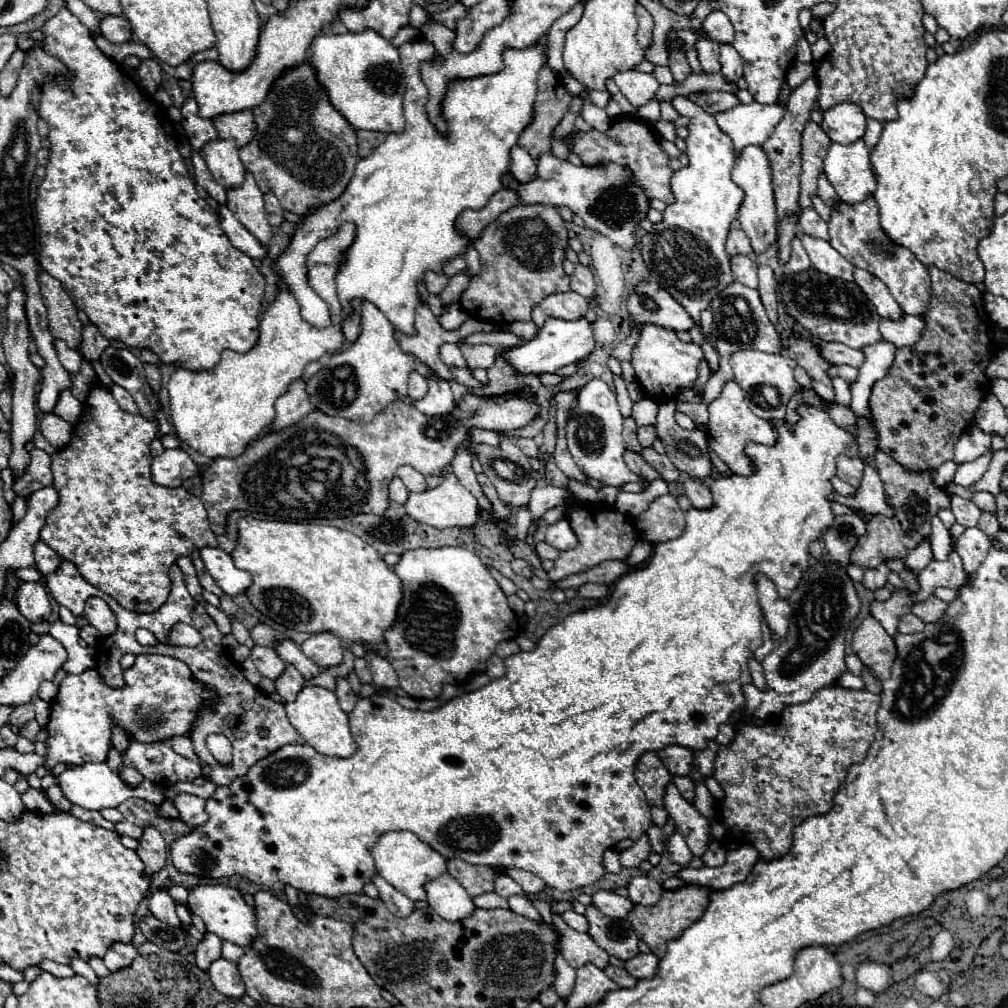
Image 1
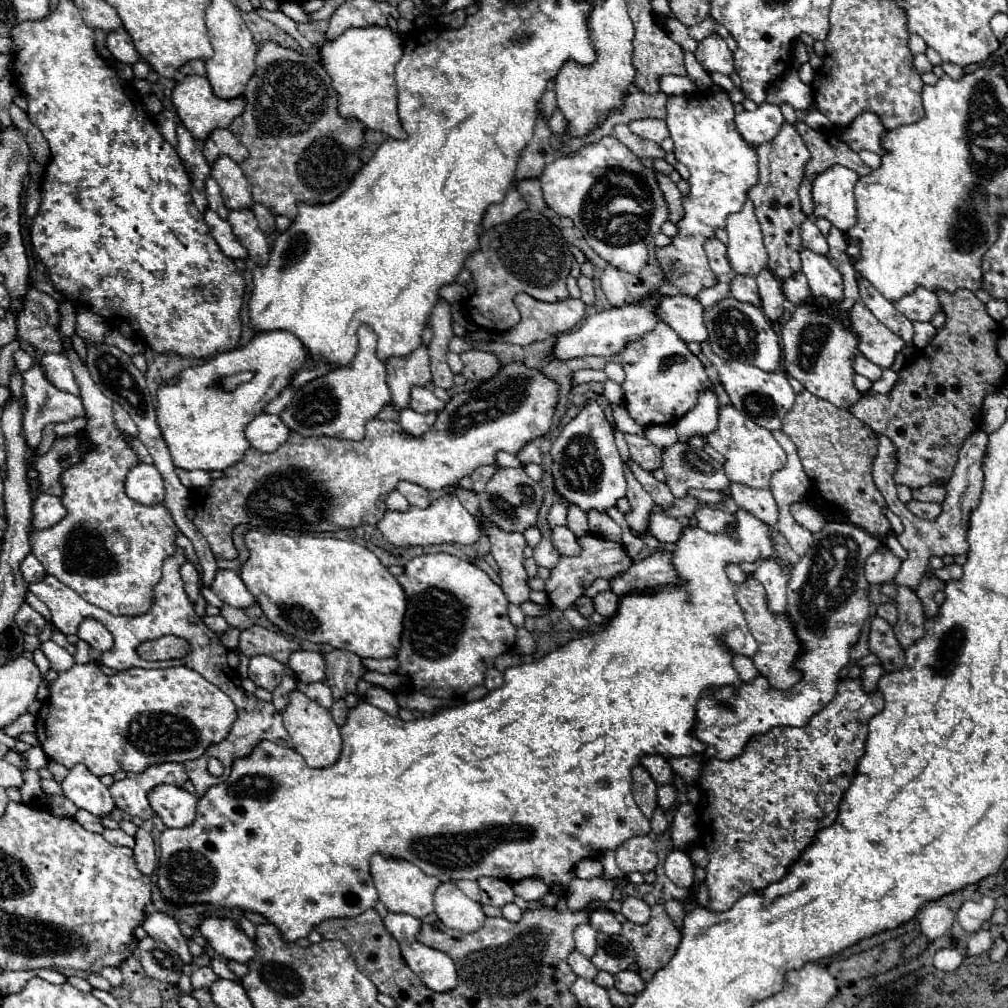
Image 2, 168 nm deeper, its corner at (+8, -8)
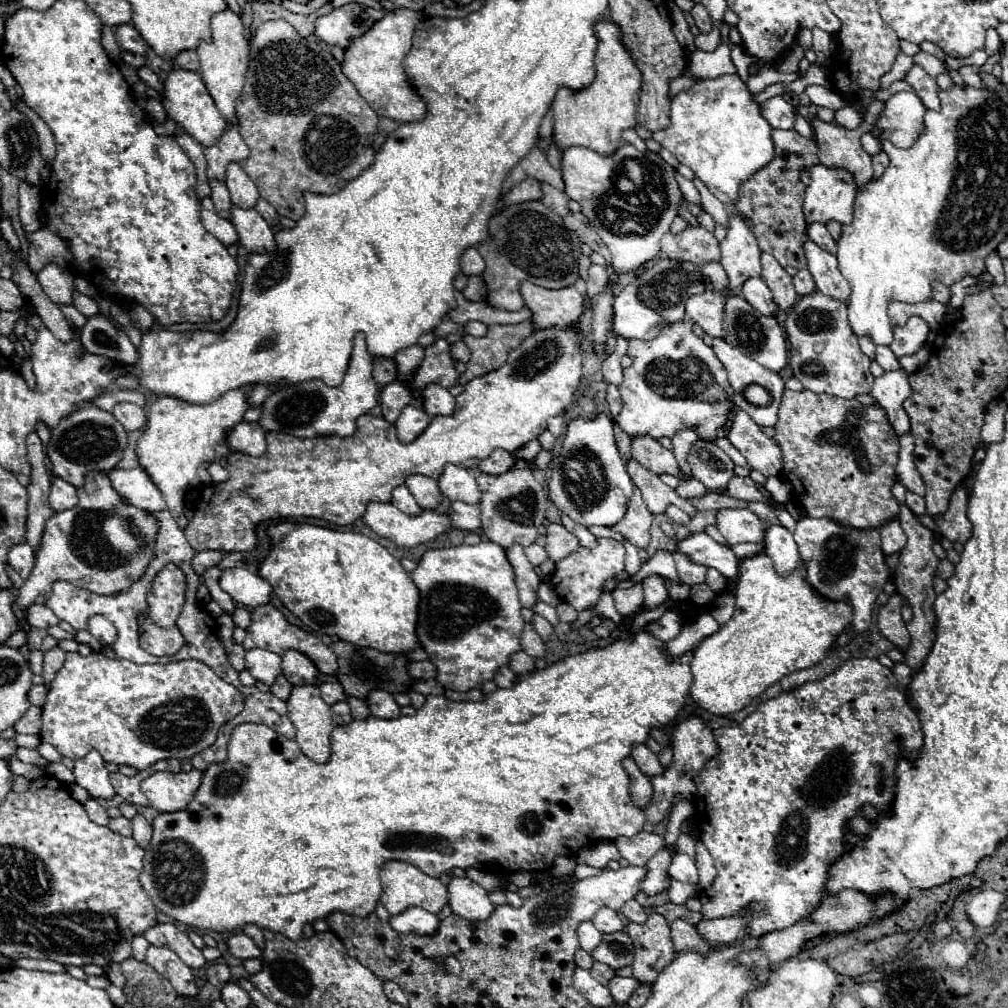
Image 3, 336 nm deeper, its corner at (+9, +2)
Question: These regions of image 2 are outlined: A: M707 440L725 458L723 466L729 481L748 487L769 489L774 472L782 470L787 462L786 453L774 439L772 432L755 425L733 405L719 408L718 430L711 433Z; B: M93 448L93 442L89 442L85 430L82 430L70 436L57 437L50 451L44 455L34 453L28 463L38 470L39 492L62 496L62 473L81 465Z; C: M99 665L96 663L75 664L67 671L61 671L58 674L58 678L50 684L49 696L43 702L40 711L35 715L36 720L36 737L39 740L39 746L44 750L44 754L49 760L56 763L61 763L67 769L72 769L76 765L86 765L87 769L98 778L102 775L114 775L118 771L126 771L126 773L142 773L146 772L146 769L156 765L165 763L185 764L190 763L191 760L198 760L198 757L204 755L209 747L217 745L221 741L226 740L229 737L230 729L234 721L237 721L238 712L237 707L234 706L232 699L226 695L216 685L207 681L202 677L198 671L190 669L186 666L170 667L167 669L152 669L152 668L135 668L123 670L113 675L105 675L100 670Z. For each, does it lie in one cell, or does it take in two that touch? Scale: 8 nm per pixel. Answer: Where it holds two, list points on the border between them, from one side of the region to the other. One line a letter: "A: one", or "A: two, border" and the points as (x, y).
A: one
B: one
C: one

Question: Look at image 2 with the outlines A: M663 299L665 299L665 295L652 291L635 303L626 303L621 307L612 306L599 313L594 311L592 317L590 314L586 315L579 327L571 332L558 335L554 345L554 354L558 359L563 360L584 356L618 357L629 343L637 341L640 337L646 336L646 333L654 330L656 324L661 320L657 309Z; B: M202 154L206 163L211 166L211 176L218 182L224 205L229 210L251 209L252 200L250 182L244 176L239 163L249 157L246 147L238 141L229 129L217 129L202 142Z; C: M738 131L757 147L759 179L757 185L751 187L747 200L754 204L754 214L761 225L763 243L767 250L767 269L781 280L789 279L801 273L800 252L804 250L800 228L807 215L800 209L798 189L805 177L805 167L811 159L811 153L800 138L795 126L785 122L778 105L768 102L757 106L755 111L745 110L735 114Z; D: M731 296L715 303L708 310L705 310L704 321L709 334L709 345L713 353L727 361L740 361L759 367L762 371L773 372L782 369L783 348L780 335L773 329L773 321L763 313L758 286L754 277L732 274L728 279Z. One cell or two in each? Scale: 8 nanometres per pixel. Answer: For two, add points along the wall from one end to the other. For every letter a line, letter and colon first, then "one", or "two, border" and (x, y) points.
A: one
B: two, border (238, 164), (229, 156), (221, 155), (213, 163), (213, 166)
C: two, border (785, 122), (770, 140), (756, 146)
D: two, border (731, 296), (746, 302), (760, 308)

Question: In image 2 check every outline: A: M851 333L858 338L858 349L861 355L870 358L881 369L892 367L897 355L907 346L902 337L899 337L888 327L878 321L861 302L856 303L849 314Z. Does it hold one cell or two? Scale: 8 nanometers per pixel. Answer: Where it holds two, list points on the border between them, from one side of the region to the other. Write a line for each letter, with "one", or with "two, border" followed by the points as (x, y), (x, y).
A: one

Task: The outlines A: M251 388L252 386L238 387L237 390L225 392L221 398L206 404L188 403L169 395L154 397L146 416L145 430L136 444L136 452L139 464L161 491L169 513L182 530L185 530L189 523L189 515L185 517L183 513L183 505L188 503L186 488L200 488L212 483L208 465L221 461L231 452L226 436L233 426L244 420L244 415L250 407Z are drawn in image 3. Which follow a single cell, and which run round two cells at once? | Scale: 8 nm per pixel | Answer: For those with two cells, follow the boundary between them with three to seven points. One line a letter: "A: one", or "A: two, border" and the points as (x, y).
A: one

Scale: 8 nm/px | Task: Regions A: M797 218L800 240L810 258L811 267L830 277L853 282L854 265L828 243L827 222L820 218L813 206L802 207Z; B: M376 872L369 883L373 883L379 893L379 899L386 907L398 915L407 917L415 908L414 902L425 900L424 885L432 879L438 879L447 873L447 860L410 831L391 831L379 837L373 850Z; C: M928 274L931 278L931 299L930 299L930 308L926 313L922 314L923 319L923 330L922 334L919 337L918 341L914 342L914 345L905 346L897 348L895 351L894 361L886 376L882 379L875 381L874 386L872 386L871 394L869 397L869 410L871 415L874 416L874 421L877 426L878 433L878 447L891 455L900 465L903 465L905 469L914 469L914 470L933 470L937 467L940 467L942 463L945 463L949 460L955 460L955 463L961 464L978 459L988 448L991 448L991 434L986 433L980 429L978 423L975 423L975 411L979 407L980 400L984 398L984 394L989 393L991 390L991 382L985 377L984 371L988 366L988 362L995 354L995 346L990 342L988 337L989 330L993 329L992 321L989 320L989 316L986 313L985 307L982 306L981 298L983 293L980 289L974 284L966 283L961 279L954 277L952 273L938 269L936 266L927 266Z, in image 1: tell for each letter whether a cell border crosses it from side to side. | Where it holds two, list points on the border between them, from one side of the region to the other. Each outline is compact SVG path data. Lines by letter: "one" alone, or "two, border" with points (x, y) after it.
A: two, border (799, 233), (810, 234), (827, 240)
B: two, border (376, 872), (395, 888), (413, 902)
C: two, border (973, 420), (955, 442), (953, 447), (954, 458)

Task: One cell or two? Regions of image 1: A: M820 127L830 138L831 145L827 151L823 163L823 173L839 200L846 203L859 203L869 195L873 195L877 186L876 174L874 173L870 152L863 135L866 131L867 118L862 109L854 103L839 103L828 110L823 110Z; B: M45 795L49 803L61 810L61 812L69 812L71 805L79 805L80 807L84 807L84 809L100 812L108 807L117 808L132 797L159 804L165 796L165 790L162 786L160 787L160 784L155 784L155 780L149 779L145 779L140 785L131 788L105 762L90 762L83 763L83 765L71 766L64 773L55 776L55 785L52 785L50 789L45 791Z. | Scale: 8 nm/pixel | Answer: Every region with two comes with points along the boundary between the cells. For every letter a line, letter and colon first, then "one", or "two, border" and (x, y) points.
A: two, border (862, 138), (858, 137), (848, 144), (831, 142)
B: two, border (55, 783), (61, 790), (61, 793), (73, 804)

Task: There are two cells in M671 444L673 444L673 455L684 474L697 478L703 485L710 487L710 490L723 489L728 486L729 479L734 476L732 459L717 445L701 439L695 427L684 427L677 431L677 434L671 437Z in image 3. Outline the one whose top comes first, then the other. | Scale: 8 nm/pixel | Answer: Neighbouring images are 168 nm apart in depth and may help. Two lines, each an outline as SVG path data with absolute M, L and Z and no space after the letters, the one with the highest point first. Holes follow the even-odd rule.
M684 427L677 431L677 434L671 437L671 444L673 444L672 452L677 459L678 466L687 476L690 476L690 465L688 465L688 454L691 446L699 439L698 431L695 427Z
M699 438L688 454L690 476L697 478L710 490L723 489L734 476L732 459L717 445Z

